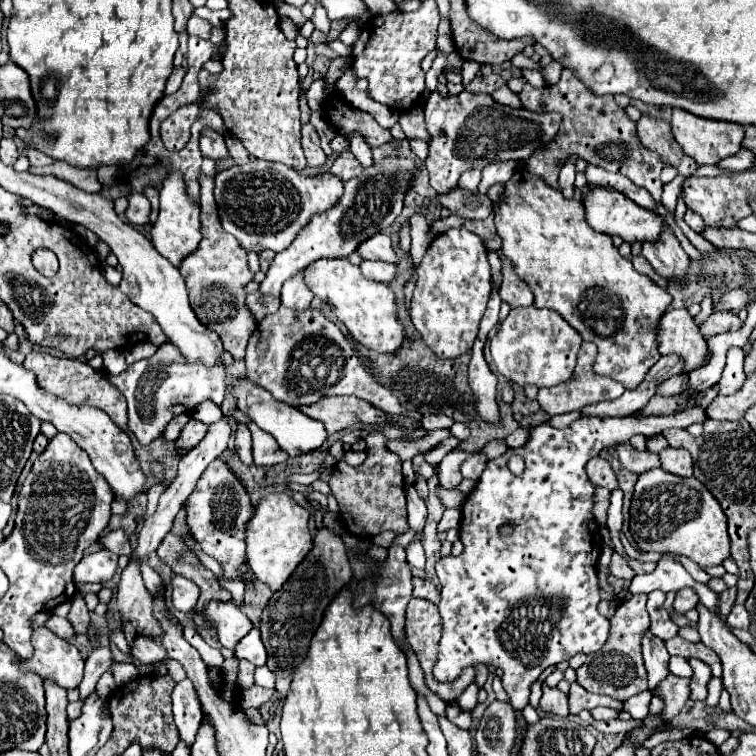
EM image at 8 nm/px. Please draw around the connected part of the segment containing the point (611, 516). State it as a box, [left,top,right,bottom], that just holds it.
[608,491,626,557]

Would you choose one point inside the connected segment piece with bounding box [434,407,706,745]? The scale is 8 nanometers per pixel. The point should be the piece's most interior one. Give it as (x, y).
(524, 602)

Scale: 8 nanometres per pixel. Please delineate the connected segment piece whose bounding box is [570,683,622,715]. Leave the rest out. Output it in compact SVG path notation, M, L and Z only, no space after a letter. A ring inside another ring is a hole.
M572 683L570 687L570 713L578 715L584 709L594 709L594 707L612 707L616 711L622 711L622 703L616 699L610 699L606 695L596 695L596 693L588 693L586 689L582 689L578 683Z

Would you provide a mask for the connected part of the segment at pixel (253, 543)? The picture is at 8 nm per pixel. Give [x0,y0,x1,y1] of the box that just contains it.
[246,493,312,591]

